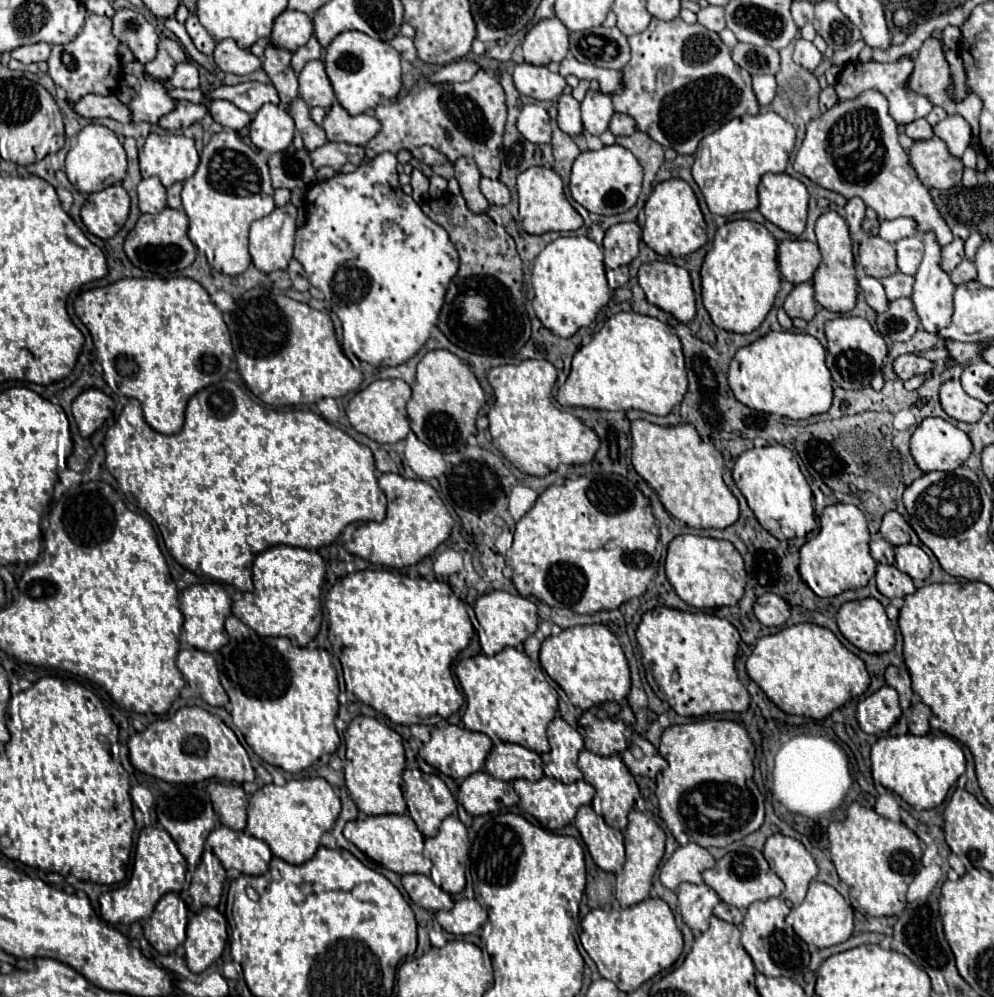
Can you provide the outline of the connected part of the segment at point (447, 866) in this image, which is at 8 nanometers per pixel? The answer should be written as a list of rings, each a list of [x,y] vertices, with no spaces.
[[[450,815],[442,821],[438,835],[424,843],[424,851],[434,865],[430,873],[432,881],[437,886],[442,882],[442,889],[450,895],[462,893],[466,884],[466,858],[469,858],[470,851],[470,839],[464,823],[456,815]]]

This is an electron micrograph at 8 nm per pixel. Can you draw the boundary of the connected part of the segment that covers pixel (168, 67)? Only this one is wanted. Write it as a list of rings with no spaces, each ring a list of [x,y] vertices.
[[[162,39],[158,43],[158,55],[154,61],[146,65],[146,71],[154,79],[166,79],[174,73],[174,67],[182,61],[186,61],[186,53],[182,45],[176,39]]]

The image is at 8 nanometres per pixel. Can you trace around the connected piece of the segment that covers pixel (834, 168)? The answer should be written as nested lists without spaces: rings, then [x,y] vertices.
[[[864,91],[858,99],[838,103],[826,113],[822,113],[818,119],[812,119],[806,129],[806,137],[802,147],[796,153],[794,169],[808,177],[810,181],[818,183],[824,189],[836,191],[844,195],[846,199],[860,197],[866,207],[872,207],[878,213],[878,219],[898,219],[898,217],[912,217],[920,227],[916,227],[918,233],[934,233],[936,241],[940,245],[948,245],[952,241],[952,231],[946,225],[944,217],[940,215],[940,207],[932,199],[930,191],[922,185],[918,179],[914,167],[910,165],[908,153],[898,143],[898,127],[894,119],[888,115],[888,103],[884,95],[878,95],[878,91]]]

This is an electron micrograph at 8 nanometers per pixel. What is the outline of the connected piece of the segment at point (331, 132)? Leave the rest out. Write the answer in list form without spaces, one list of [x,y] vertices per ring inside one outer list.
[[[334,105],[324,117],[322,129],[326,131],[328,141],[364,147],[372,137],[376,137],[376,133],[380,131],[380,123],[376,117],[368,113],[360,113],[352,117],[346,113],[344,107]]]

